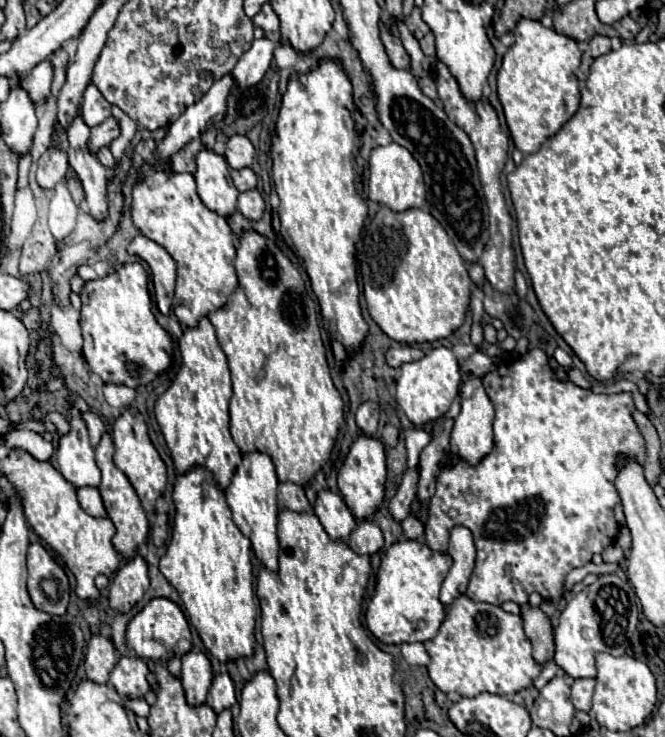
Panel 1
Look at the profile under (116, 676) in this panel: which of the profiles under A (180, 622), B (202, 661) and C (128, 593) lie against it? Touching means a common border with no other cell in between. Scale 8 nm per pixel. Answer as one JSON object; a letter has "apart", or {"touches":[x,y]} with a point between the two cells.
{"A":{"touches":[138,656]},"B":"apart","C":"apart"}

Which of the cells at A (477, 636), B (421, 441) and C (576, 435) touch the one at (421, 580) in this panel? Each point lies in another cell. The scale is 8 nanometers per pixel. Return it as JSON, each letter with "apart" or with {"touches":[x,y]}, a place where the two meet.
{"A":{"touches":[439,628]},"B":"apart","C":{"touches":[434,549]}}

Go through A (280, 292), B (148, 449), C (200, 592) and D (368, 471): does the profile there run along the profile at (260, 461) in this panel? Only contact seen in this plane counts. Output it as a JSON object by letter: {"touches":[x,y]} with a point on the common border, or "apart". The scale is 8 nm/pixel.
{"A":{"touches":[269,458]},"B":"apart","C":{"touches":[237,526]},"D":"apart"}

